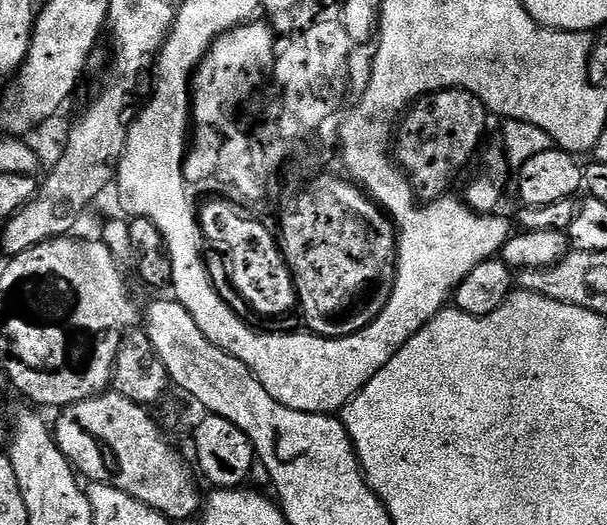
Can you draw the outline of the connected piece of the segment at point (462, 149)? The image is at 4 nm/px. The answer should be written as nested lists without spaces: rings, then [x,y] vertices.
[[[468,88],[429,93],[402,115],[401,129],[393,142],[393,154],[410,179],[417,199],[429,203],[450,191],[447,189],[478,152],[487,134],[487,118],[487,106]]]

